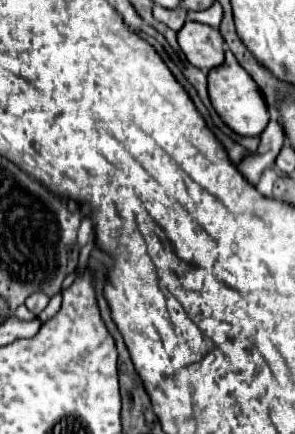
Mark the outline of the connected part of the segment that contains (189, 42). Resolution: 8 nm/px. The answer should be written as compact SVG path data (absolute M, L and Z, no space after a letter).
M187 22L179 32L177 40L187 60L203 72L223 64L223 36L217 28L199 22Z

